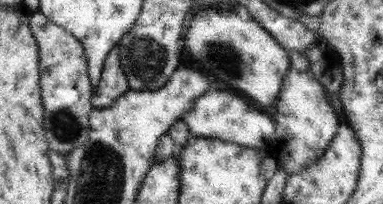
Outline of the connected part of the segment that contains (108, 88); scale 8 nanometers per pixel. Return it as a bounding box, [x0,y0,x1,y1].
[91,47,129,110]

